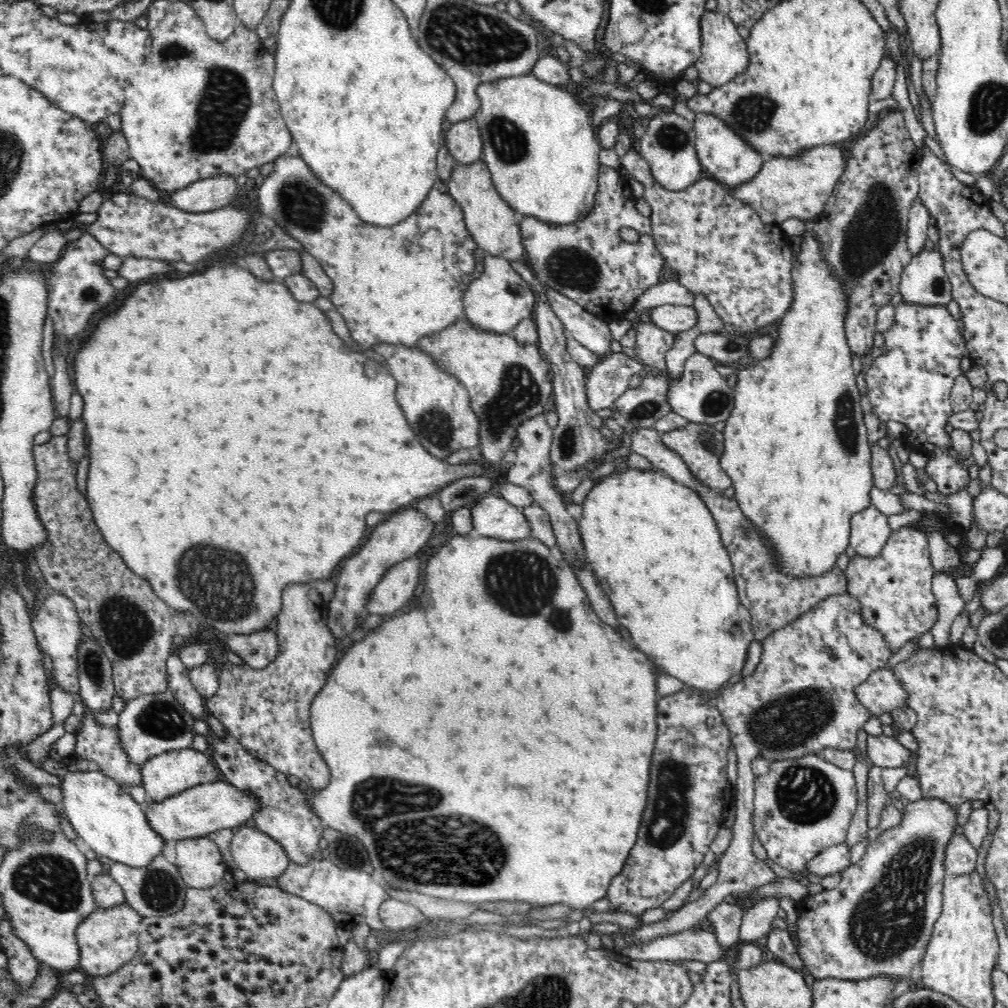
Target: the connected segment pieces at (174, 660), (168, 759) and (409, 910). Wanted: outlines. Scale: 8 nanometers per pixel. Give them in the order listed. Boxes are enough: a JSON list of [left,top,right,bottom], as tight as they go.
[[167,653,208,719],[141,748,222,802],[379,898,427,932]]

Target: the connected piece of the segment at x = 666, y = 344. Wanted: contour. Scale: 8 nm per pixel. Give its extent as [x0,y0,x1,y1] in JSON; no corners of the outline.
[635,322,674,370]

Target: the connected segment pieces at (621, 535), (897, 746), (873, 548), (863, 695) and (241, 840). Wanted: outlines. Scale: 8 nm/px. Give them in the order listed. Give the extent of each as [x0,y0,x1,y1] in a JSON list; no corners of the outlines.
[[576,468,754,701],[867,735,914,772],[850,506,893,558],[854,669,908,716],[230,825,289,881]]

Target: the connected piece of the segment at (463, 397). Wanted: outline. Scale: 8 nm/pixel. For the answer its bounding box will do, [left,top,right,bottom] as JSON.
[371,344,479,462]

